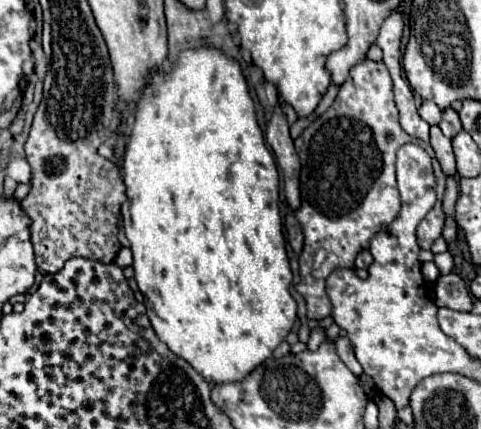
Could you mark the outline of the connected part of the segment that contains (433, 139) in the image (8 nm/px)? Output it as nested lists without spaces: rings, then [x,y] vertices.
[[[438,125],[430,127],[430,145],[442,165],[444,175],[454,175],[456,173],[456,159],[454,159],[454,151],[452,151],[452,143],[448,137],[444,137],[444,133],[440,131]]]

